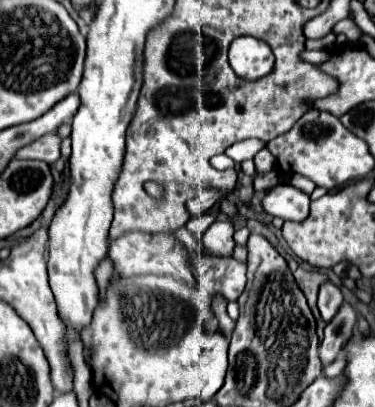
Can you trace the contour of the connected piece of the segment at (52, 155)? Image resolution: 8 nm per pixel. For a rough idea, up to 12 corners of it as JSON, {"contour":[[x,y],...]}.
{"contour":[[40,137],[16,153],[16,159],[40,159],[52,165],[60,159],[62,137]]}

